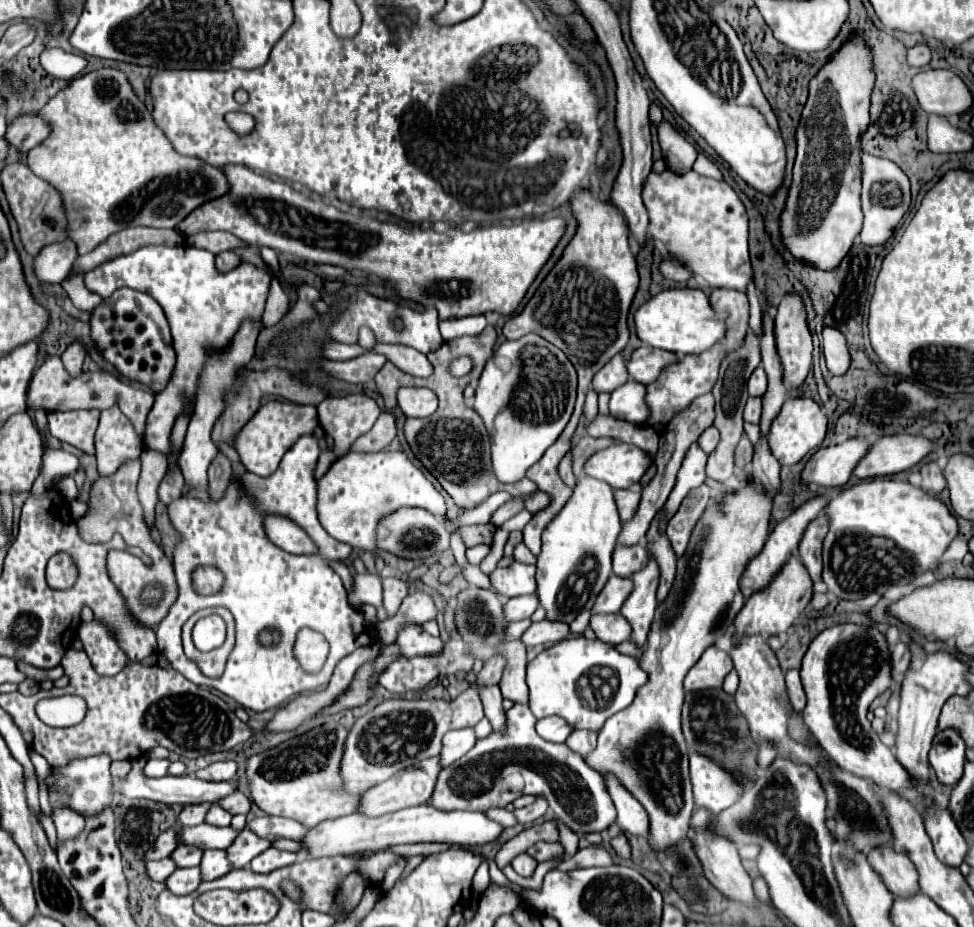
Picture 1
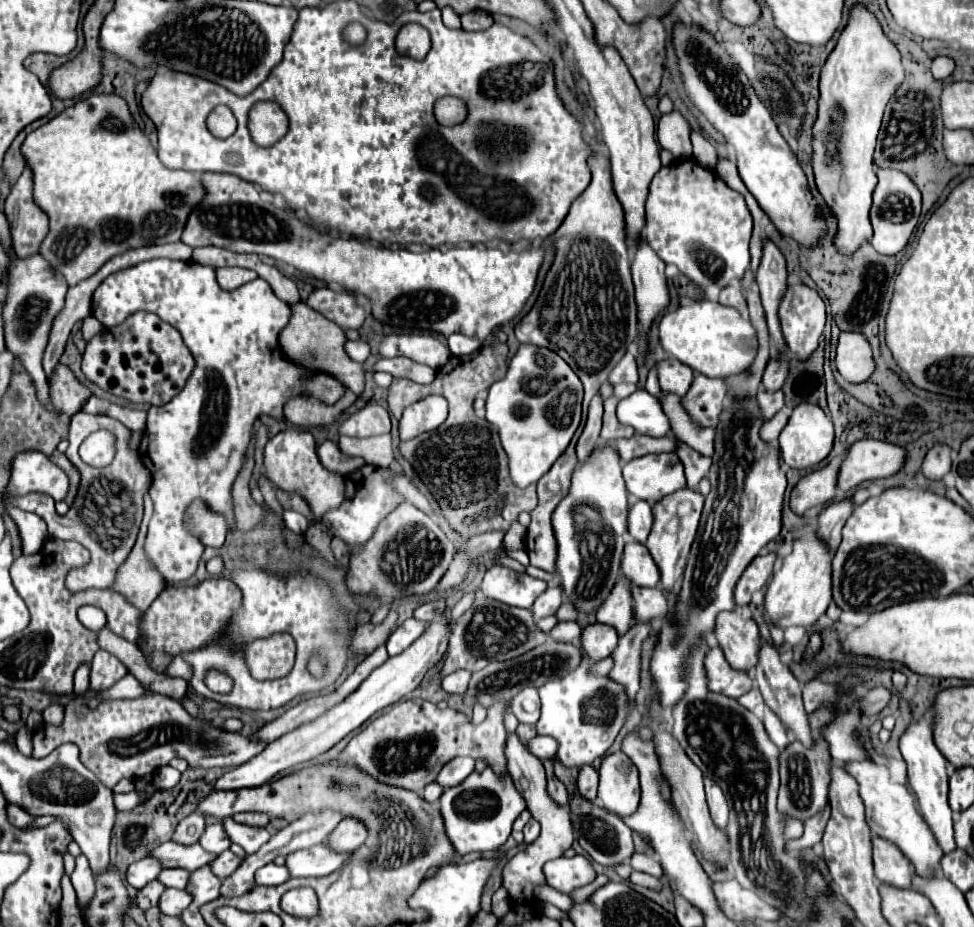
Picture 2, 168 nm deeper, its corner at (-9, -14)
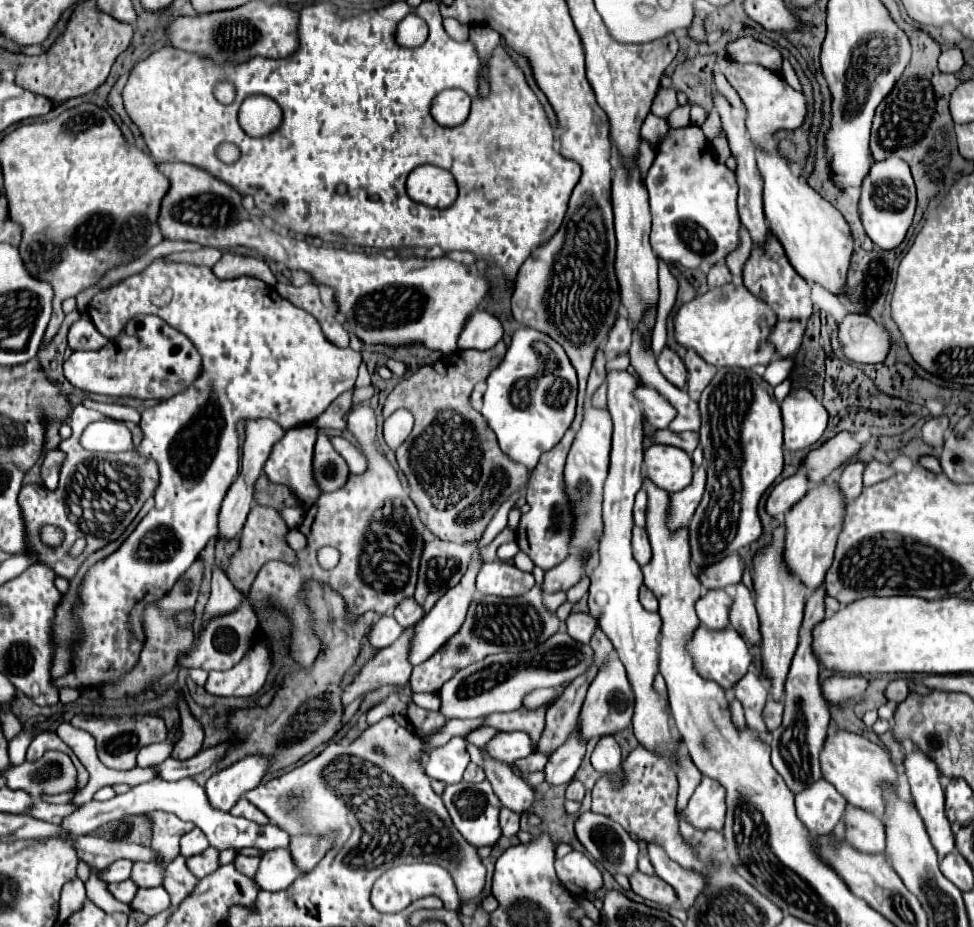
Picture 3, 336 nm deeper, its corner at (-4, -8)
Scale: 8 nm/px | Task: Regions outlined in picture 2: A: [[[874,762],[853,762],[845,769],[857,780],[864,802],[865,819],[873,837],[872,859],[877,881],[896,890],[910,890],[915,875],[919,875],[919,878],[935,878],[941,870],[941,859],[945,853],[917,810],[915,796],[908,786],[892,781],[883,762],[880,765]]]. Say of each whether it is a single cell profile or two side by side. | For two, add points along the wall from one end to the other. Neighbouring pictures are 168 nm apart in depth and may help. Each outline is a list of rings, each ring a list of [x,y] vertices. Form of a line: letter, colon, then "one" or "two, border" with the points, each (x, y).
A: two, border (873, 837), (876, 835), (891, 842), (906, 857), (912, 865), (915, 874)

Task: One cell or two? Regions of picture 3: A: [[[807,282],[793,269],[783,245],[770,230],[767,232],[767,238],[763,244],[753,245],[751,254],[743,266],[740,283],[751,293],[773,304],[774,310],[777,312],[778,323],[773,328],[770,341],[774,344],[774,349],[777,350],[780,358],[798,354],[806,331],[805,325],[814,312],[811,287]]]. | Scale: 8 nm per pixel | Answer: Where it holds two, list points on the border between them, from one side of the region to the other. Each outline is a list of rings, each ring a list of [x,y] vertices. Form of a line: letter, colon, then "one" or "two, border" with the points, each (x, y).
A: two, border (778, 320), (796, 319), (801, 320), (805, 324)

